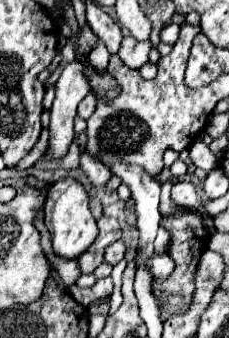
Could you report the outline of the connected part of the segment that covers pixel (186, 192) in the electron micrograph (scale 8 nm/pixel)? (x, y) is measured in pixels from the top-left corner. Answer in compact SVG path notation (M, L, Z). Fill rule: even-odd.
M183 180L183 182L175 182L173 192L171 192L171 198L173 198L173 202L179 204L179 206L193 208L193 210L197 210L199 214L209 216L207 210L205 210L205 204L199 200L197 190L195 190L195 186L193 186L191 182L185 182L185 180Z

